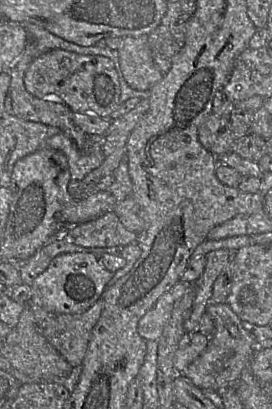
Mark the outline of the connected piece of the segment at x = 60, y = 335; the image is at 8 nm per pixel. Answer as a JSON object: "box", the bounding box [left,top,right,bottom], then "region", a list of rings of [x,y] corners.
{"box":[26,296,104,367],"region":[[[100,296],[94,304],[83,312],[75,314],[46,311],[35,300],[26,304],[32,310],[38,330],[60,355],[75,367],[81,365],[91,333],[100,318],[104,299]]]}

